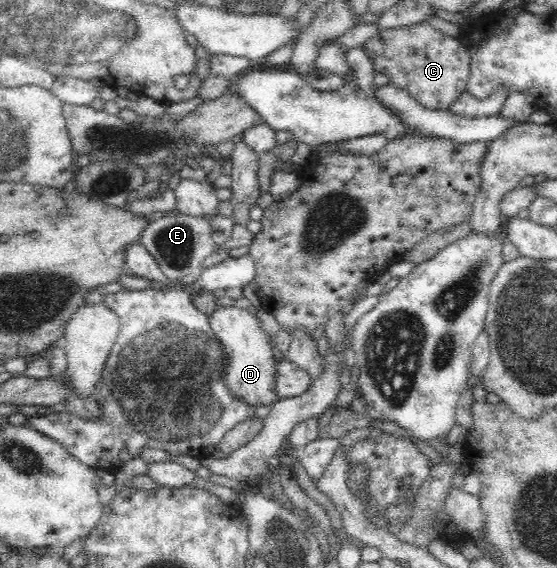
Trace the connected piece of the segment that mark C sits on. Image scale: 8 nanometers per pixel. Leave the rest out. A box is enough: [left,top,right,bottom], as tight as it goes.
[364,24,470,110]

